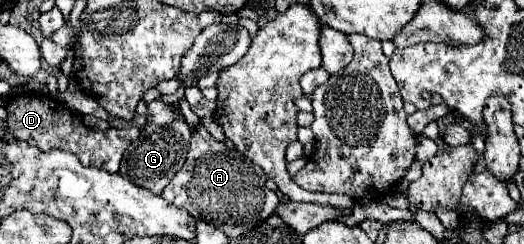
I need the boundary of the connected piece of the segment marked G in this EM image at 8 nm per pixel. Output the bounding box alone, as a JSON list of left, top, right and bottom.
[120,119,192,195]

